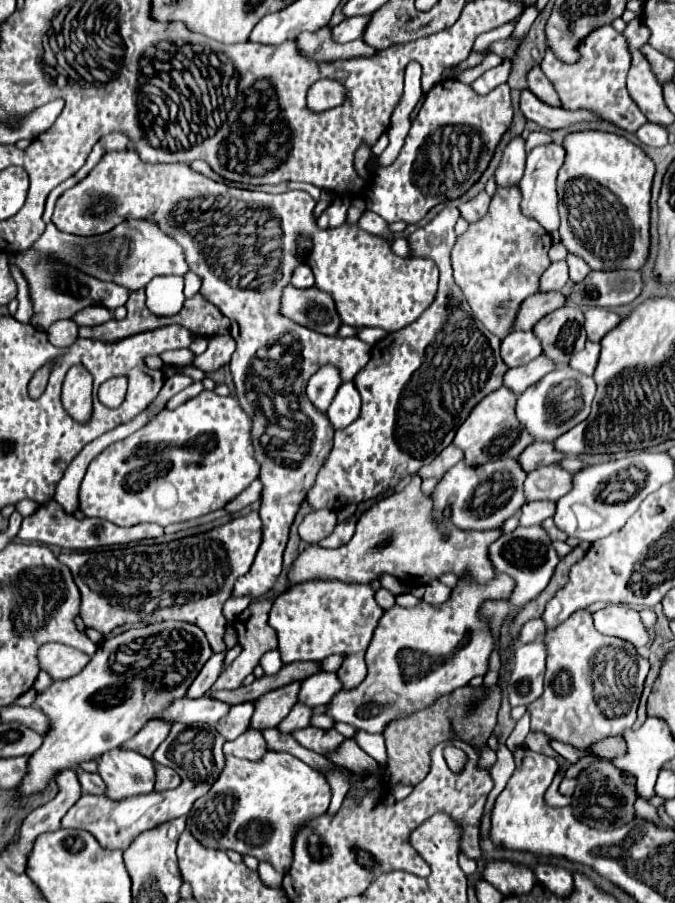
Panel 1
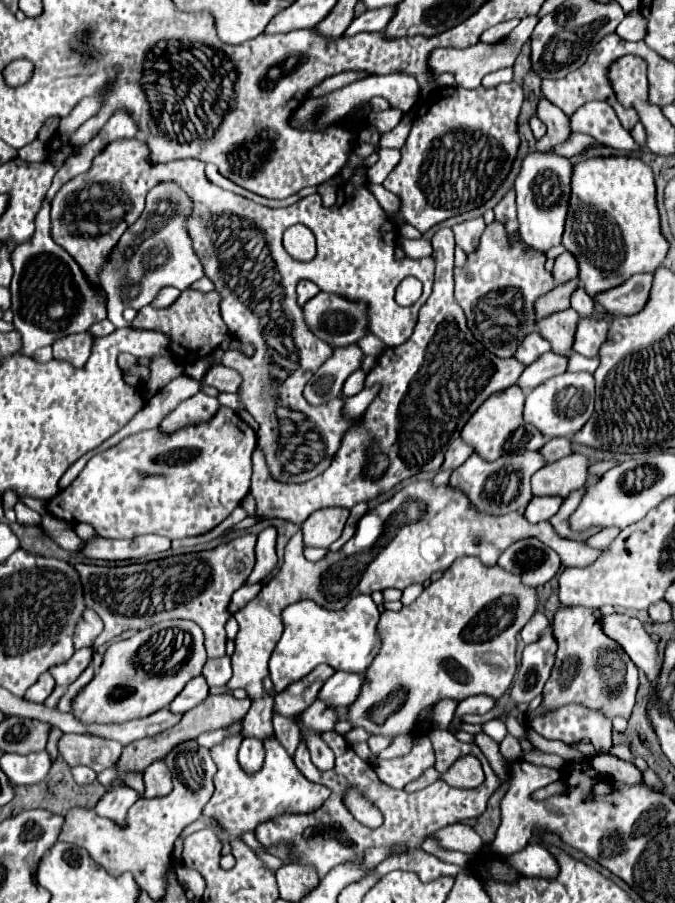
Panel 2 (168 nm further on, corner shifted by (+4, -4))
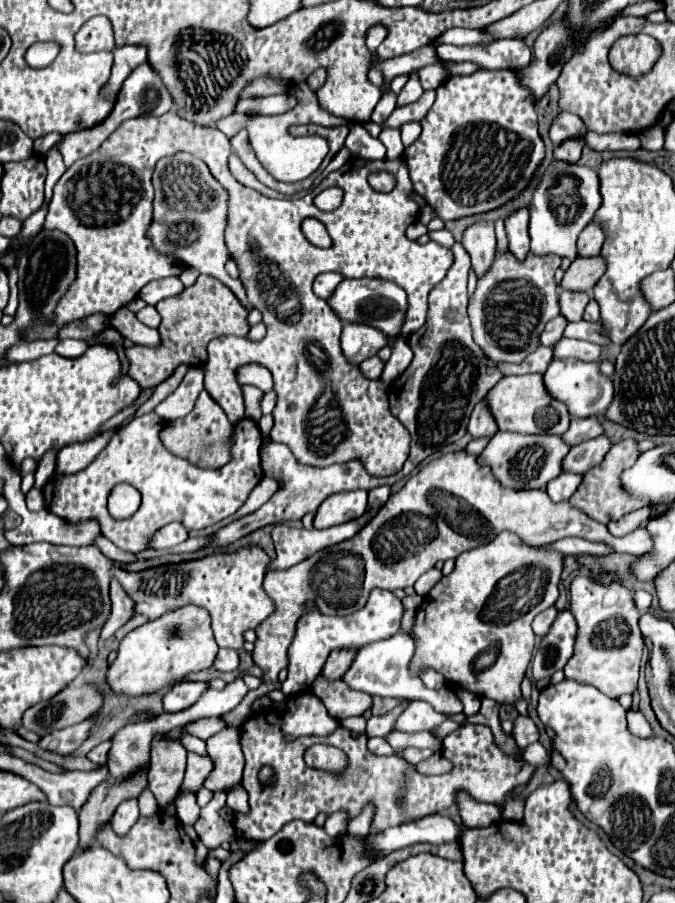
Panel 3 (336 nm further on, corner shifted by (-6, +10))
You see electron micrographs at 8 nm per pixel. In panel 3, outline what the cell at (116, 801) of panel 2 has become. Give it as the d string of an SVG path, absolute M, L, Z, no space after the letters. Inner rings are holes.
M127 800L125 804L121 804L117 808L117 812L113 814L111 820L111 828L117 836L125 836L129 832L129 828L137 822L139 818L139 808L137 808L137 800Z

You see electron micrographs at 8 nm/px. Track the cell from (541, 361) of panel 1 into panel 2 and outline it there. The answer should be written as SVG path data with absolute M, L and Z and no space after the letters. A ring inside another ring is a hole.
M547 352L523 370L523 374L517 380L517 386L525 394L529 394L541 382L545 382L545 380L549 380L557 374L563 374L565 368L567 368L567 358L565 356L559 356L555 352Z

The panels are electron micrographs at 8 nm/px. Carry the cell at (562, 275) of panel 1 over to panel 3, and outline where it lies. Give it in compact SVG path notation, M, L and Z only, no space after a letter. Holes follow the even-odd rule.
M591 222L589 226L585 226L585 230L579 236L581 256L599 256L603 240L605 240L605 234L597 222Z

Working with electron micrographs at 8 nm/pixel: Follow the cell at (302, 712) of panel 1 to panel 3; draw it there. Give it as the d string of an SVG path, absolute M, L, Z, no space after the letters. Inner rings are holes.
M323 674L315 678L311 692L325 704L329 716L339 722L349 716L363 716L363 712L373 704L369 694L349 688L341 678L329 680Z

